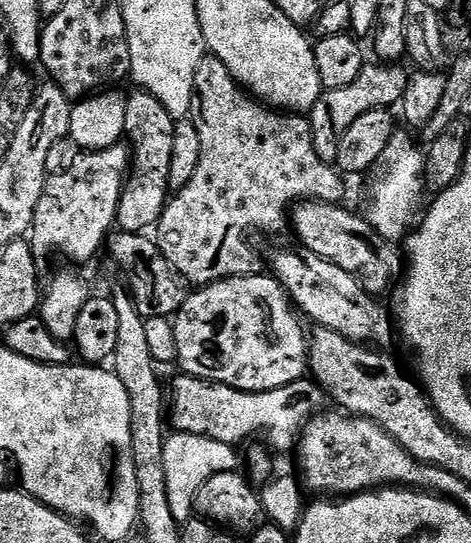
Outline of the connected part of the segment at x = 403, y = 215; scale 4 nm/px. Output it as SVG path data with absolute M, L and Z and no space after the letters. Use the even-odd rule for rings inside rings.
M403 130L395 132L378 162L375 172L377 176L369 198L368 213L366 212L367 219L374 229L392 242L399 242L404 235L404 238L408 235L410 228L416 223L417 208L423 192L426 193L427 190L424 178L424 151L418 148L409 136L411 134L408 131L405 132Z

